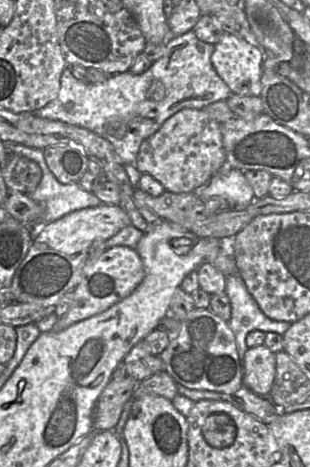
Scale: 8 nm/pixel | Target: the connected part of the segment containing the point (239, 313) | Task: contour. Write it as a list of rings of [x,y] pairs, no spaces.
[[[239,273],[225,276],[225,293],[231,304],[229,327],[234,333],[239,359],[243,360],[248,349],[246,336],[254,330],[275,332],[283,336],[292,323],[268,318],[246,288]]]

